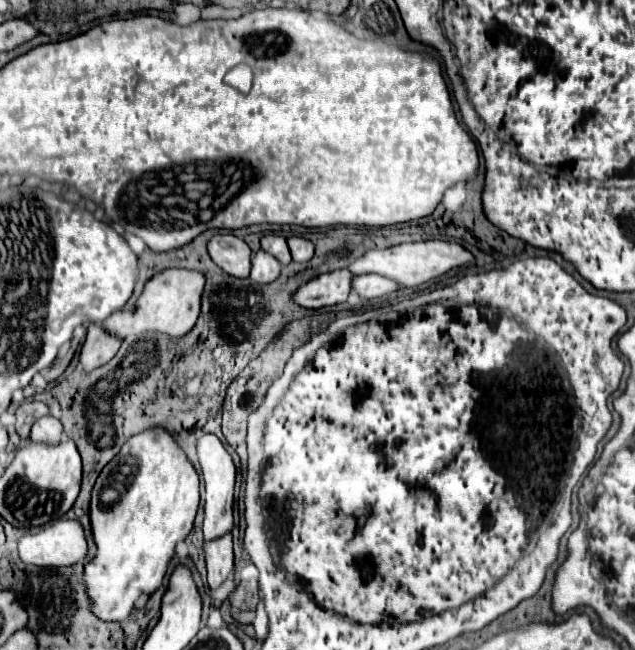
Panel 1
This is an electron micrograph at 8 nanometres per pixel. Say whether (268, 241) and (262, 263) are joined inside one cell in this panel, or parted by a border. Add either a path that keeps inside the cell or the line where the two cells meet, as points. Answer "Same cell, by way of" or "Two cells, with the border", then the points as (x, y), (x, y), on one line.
Two cells, with the border (261, 249), (263, 249), (263, 251), (266, 251), (268, 254), (273, 255), (273, 257), (276, 257), (284, 266)

